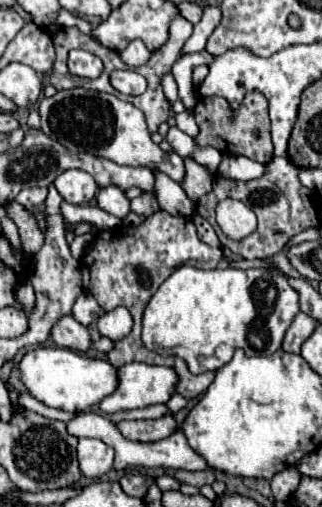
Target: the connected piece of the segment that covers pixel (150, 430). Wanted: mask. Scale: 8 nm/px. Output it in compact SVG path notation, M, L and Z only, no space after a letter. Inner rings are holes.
M163 415L163 419L153 421L119 421L117 429L123 437L131 441L159 441L177 429L173 415Z

